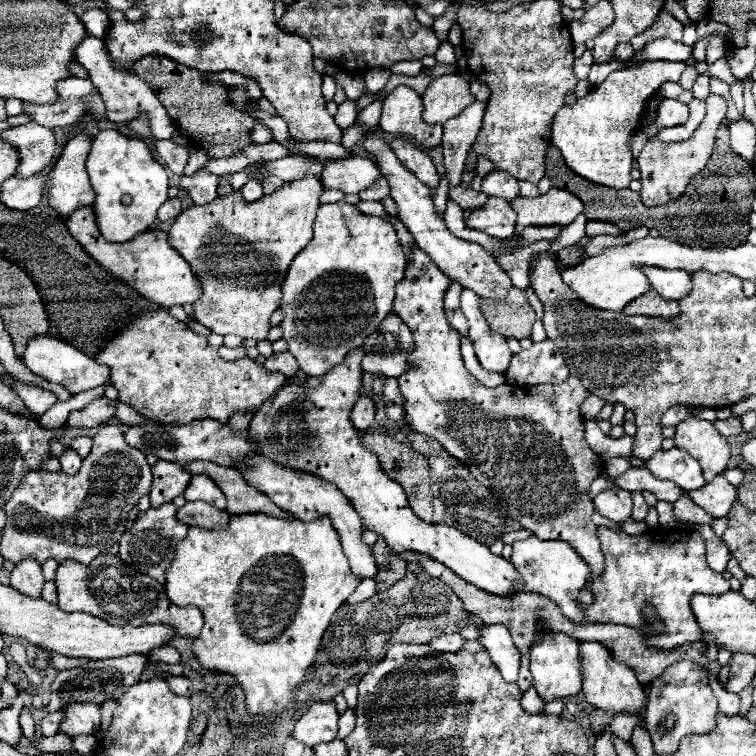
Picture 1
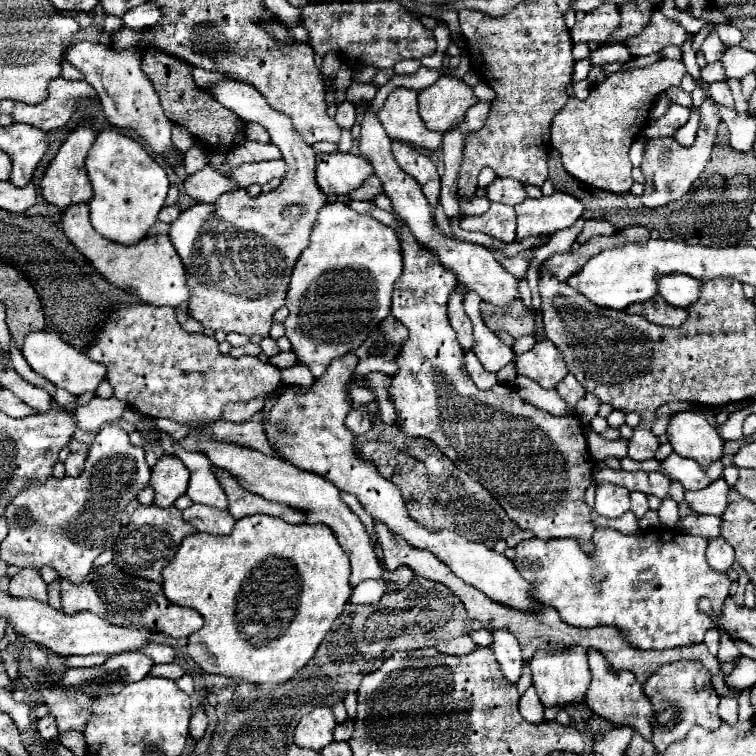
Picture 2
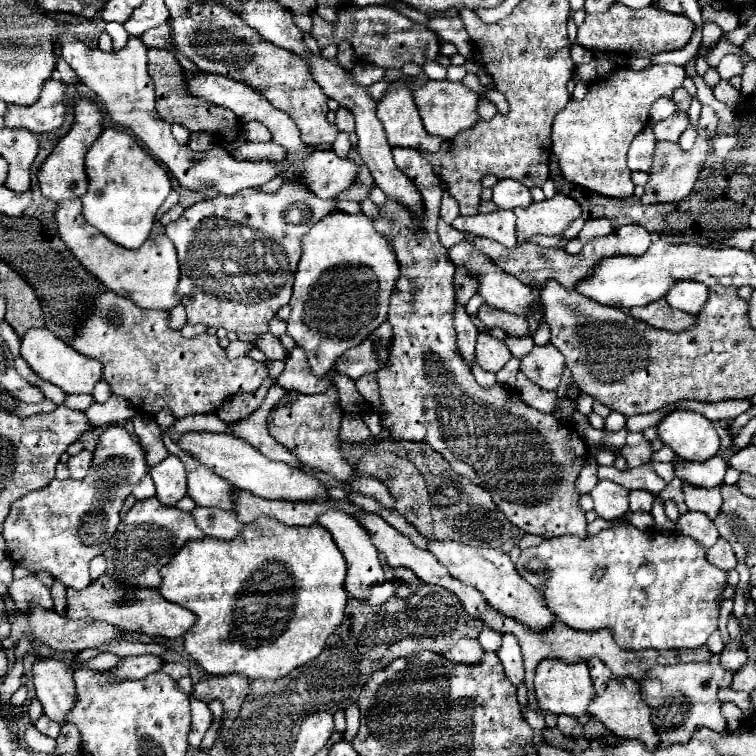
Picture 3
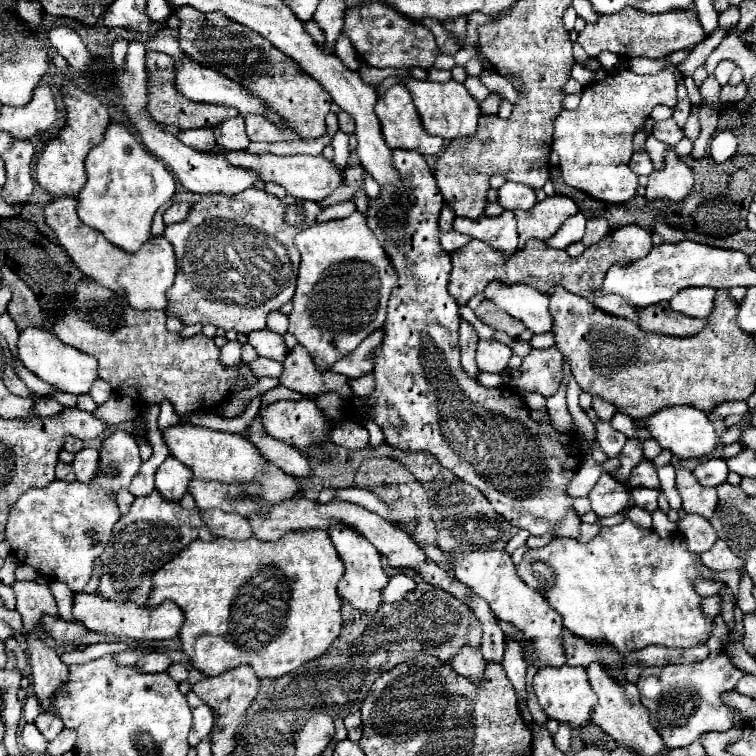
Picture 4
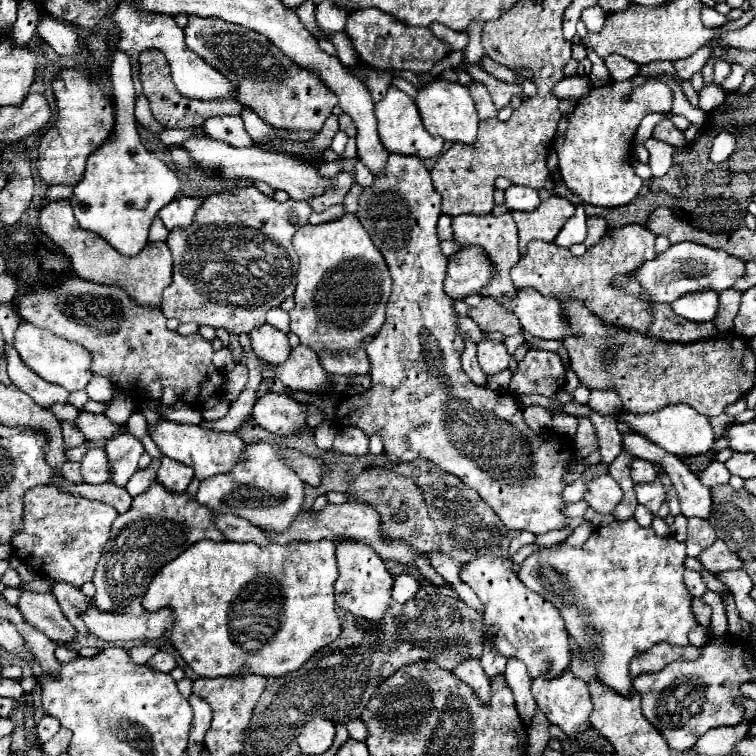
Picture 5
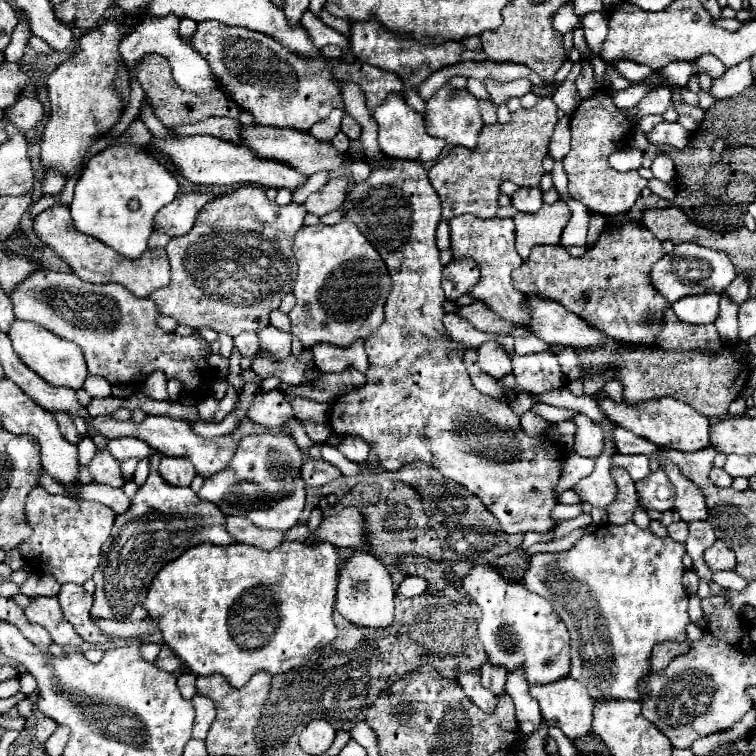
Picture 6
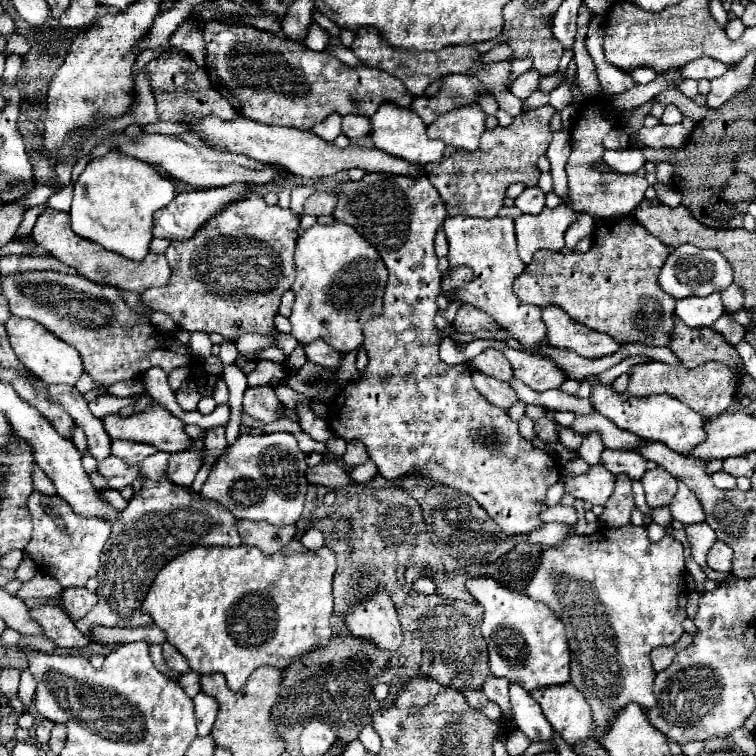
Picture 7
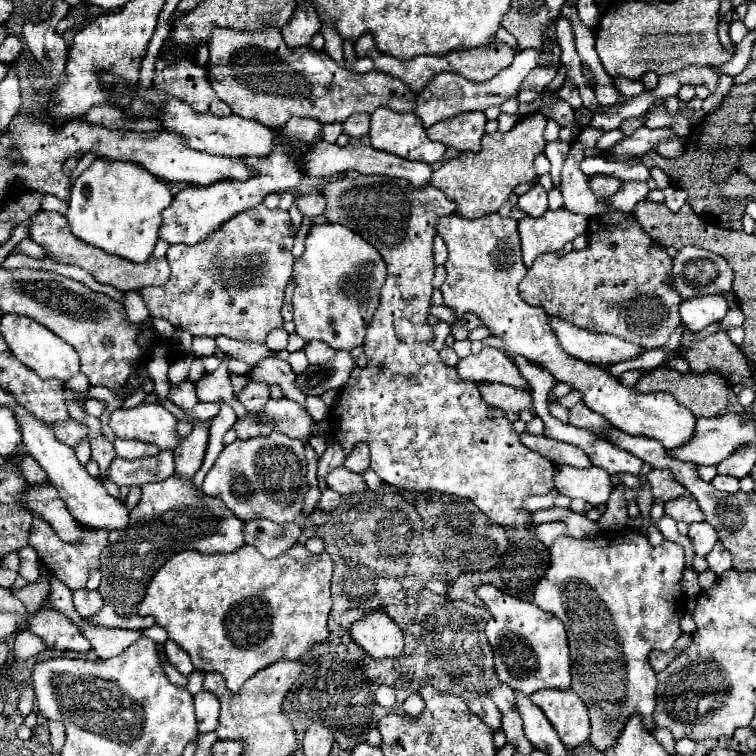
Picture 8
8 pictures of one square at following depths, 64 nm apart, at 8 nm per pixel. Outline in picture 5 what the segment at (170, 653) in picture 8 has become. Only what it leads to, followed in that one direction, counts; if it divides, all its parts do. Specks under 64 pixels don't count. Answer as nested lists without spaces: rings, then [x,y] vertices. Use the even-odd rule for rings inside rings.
[[[156,652],[150,660],[148,660],[148,666],[152,670],[160,670],[160,672],[170,672],[174,666],[176,666],[176,660],[172,654],[168,652]]]

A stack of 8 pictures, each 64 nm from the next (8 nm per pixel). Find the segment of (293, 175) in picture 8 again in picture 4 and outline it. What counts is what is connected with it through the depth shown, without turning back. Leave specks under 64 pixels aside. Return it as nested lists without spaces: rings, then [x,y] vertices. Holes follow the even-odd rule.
[[[174,202],[166,212],[164,212],[164,224],[174,224],[174,222],[180,222],[184,220],[184,214],[188,214],[190,210],[190,204],[188,202]]]

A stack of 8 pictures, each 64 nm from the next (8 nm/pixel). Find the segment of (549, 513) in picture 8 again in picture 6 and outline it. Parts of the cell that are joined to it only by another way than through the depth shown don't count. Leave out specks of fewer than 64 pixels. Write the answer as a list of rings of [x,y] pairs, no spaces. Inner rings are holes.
[[[558,504],[554,516],[558,522],[562,520],[568,520],[568,518],[576,518],[582,514],[582,504],[574,504],[574,506],[566,506],[566,504]]]

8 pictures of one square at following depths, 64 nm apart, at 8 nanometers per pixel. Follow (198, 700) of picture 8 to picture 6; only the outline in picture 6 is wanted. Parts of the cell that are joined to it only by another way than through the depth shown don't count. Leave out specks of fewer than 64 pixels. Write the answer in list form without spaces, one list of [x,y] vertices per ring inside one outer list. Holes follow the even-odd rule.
[[[196,694],[196,696],[192,698],[192,704],[194,704],[194,708],[196,708],[196,720],[194,720],[192,738],[204,740],[206,734],[208,734],[208,728],[210,728],[212,720],[214,720],[216,710],[214,710],[212,700],[208,700],[208,698],[200,696],[200,694]]]

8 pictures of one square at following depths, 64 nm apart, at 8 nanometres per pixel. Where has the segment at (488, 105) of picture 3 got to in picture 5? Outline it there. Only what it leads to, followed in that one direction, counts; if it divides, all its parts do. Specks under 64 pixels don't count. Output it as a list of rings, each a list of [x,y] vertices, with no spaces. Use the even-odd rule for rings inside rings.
[[[468,64],[466,72],[468,72],[474,80],[482,82],[482,84],[488,88],[488,92],[492,94],[492,102],[494,102],[496,110],[502,110],[504,106],[508,106],[508,102],[510,102],[510,98],[512,98],[514,94],[520,94],[520,88],[518,88],[516,84],[508,84],[508,82],[496,80],[496,78],[490,76],[488,72],[484,72],[478,64]]]

